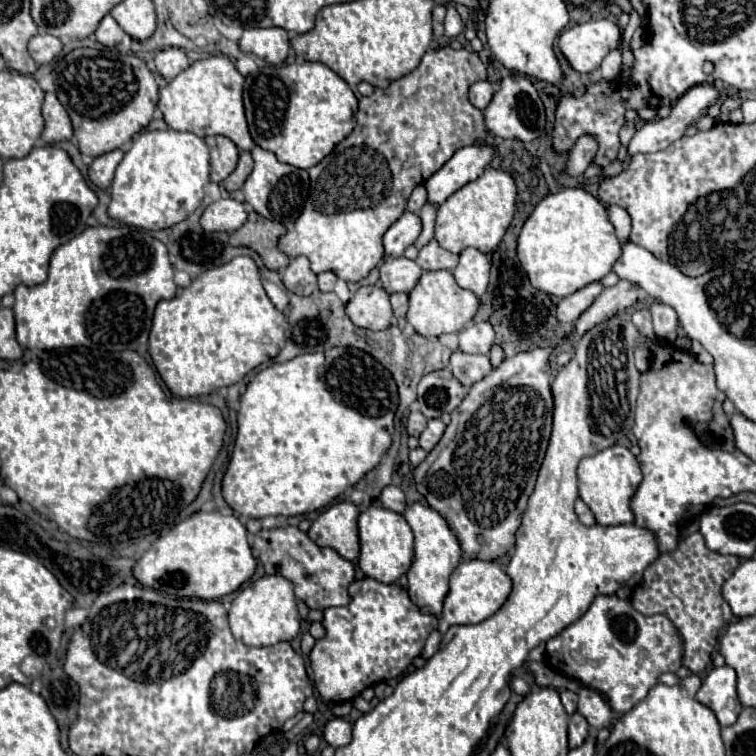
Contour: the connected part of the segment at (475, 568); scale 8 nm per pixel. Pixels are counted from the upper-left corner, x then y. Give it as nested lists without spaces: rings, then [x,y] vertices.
[[[463,560],[451,576],[451,590],[443,604],[439,632],[445,634],[447,628],[453,624],[479,624],[479,622],[487,620],[503,606],[511,588],[513,588],[513,582],[511,582],[509,574],[497,562]]]

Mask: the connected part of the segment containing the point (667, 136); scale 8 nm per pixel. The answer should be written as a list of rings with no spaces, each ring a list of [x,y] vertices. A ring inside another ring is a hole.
[[[713,84],[693,86],[691,90],[685,92],[685,96],[681,96],[681,100],[675,102],[675,106],[671,108],[671,112],[669,112],[667,118],[659,118],[659,120],[655,120],[655,122],[645,122],[645,126],[641,126],[641,128],[635,132],[635,136],[631,138],[631,142],[629,142],[629,146],[627,146],[629,154],[633,156],[633,154],[637,154],[637,152],[657,152],[657,150],[667,148],[671,142],[679,140],[679,138],[685,134],[687,126],[695,124],[701,116],[705,116],[705,114],[707,114],[707,108],[713,106],[721,96],[729,96],[729,98],[733,98],[733,100],[739,100],[739,94],[741,94],[741,92],[739,92],[737,88],[731,88],[731,86],[727,86],[727,88],[723,88],[723,90],[715,88]]]

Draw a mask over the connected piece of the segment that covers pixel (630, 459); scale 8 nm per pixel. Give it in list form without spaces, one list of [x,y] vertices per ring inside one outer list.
[[[611,446],[595,456],[583,458],[579,464],[579,496],[595,514],[599,526],[631,524],[635,520],[631,512],[631,498],[639,488],[643,476],[637,458],[625,446]]]

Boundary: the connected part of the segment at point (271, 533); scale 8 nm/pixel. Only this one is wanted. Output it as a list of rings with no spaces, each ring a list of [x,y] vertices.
[[[297,526],[261,530],[251,540],[253,550],[265,566],[267,574],[279,574],[293,582],[295,596],[303,600],[311,610],[325,610],[331,606],[349,604],[349,584],[355,580],[355,566],[339,556],[333,548],[317,546],[307,532],[301,532]]]

